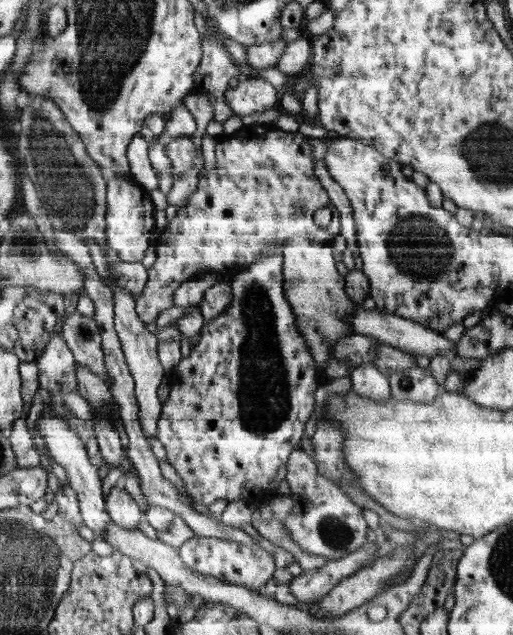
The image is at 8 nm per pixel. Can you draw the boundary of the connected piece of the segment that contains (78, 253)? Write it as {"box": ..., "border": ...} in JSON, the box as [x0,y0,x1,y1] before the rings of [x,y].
{"box":[56,231,254,545],"border":[[[56,231],[56,241],[62,245],[62,251],[64,255],[68,255],[70,259],[74,259],[80,267],[80,271],[84,273],[86,277],[86,287],[84,287],[84,293],[90,295],[94,301],[96,301],[96,315],[94,319],[98,321],[100,329],[102,329],[102,339],[104,339],[104,353],[106,353],[106,367],[108,367],[108,383],[110,383],[110,389],[116,397],[116,403],[120,407],[120,419],[124,423],[124,429],[126,429],[126,435],[130,439],[130,447],[128,447],[128,455],[132,459],[132,463],[136,465],[136,469],[140,471],[140,491],[142,491],[142,497],[146,501],[148,507],[160,507],[160,509],[166,509],[176,517],[184,519],[184,523],[188,525],[188,529],[194,533],[194,537],[218,537],[218,539],[224,539],[224,541],[236,541],[238,545],[252,545],[254,541],[250,539],[248,533],[244,533],[242,529],[234,529],[234,527],[226,527],[222,523],[216,523],[216,521],[210,521],[202,515],[198,515],[194,509],[190,509],[188,505],[182,503],[178,491],[166,481],[162,479],[162,473],[160,473],[160,463],[154,459],[154,453],[148,449],[148,443],[144,439],[144,433],[142,433],[142,423],[140,423],[140,401],[138,401],[138,395],[136,395],[136,379],[130,371],[130,365],[128,365],[128,359],[126,359],[126,353],[124,353],[124,345],[122,345],[122,339],[118,335],[118,329],[116,329],[116,297],[114,297],[114,291],[112,287],[104,281],[104,277],[100,275],[96,263],[94,263],[94,257],[92,257],[92,247],[78,239],[76,235],[72,233],[58,233]]]}

